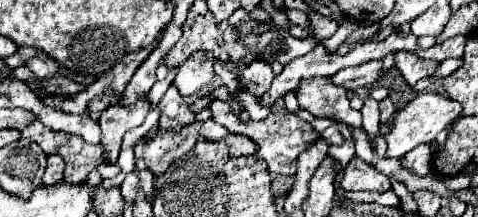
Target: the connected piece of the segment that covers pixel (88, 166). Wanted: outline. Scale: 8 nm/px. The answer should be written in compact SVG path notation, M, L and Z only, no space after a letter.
M37 118L31 122L23 132L23 138L29 138L41 146L45 154L61 154L65 160L65 182L67 184L81 184L85 176L95 170L99 164L109 164L109 158L105 156L105 148L101 144L93 146L87 144L77 134L67 132L55 132L41 124Z

